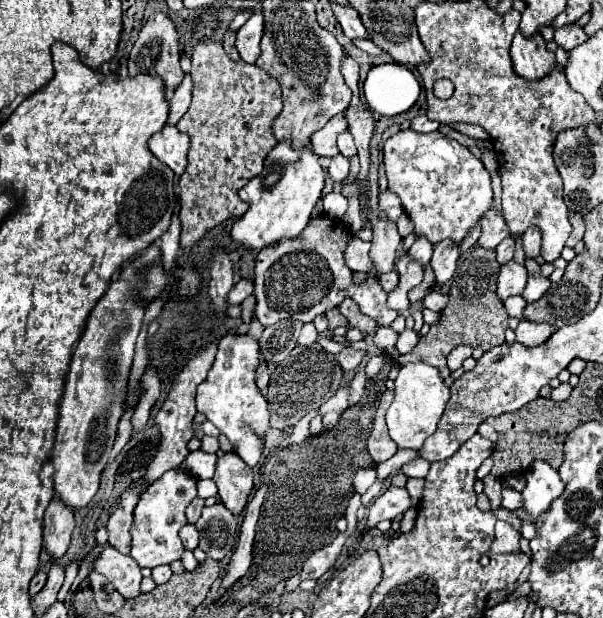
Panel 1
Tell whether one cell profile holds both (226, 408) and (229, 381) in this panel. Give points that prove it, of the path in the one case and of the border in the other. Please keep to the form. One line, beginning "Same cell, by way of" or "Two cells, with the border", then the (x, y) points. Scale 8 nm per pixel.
Same cell, by way of (223, 393)

